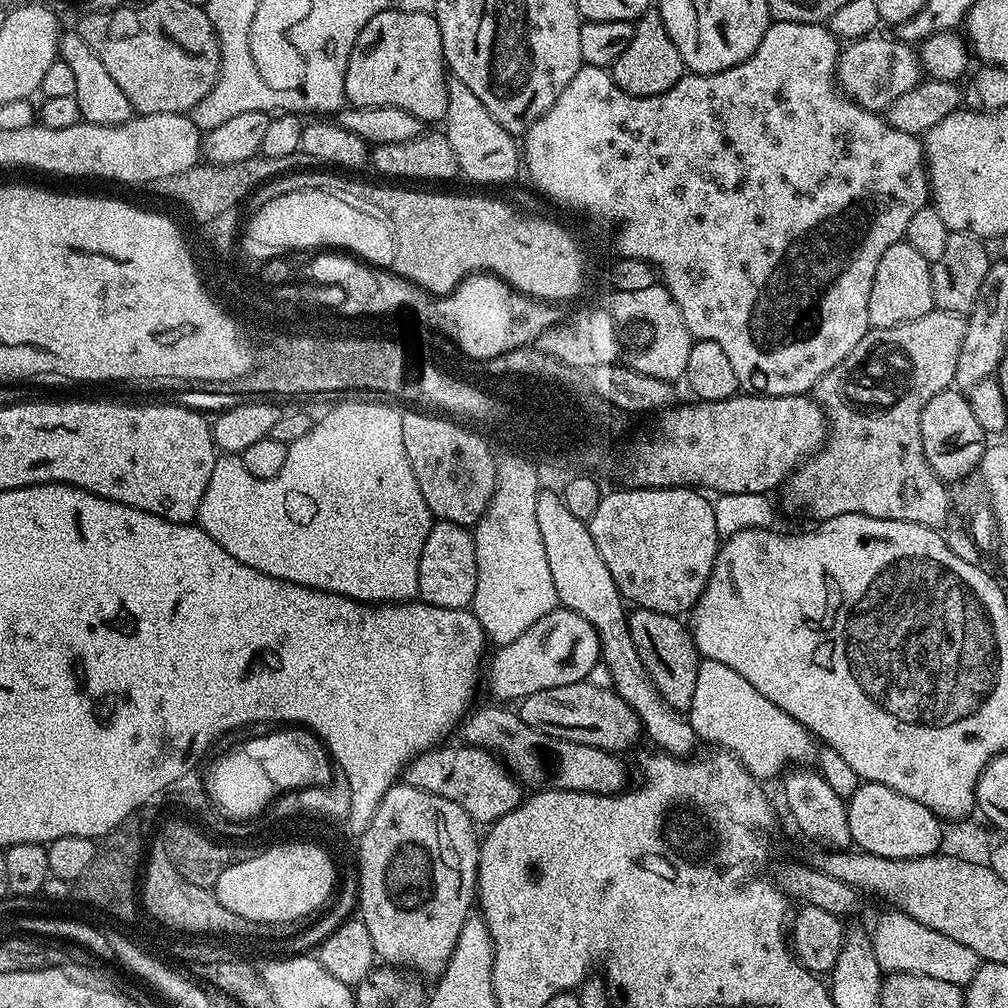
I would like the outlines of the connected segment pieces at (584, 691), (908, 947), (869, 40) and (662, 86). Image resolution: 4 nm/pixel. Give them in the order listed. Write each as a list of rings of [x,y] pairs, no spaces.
[[[581,682],[550,690],[538,690],[519,701],[518,714],[522,722],[526,722],[526,726],[542,734],[620,754],[623,748],[628,748],[636,739],[641,739],[640,718],[616,691],[608,689],[607,692],[592,683]]]
[[[891,911],[886,913],[877,922],[876,929],[871,929],[870,932],[880,969],[888,974],[905,972],[930,978],[942,978],[942,982],[967,986],[982,963],[974,950],[947,937],[946,934],[939,933],[938,930],[932,930],[929,926],[916,922],[914,918],[902,911]]]
[[[881,34],[865,36],[862,40],[853,40],[843,49],[838,61],[838,84],[843,95],[852,97],[856,103],[861,104],[868,111],[879,113],[902,98],[908,90],[914,90],[922,80],[922,65],[917,49],[911,43],[899,38],[887,40]]]
[[[649,10],[635,21],[631,39],[621,47],[620,56],[611,64],[610,75],[622,91],[632,96],[657,96],[686,75],[682,54],[678,54],[678,46],[670,42],[659,11]]]

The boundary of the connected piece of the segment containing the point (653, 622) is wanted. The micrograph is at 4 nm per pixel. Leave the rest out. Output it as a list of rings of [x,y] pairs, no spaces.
[[[636,608],[629,611],[627,617],[638,658],[642,658],[642,666],[654,682],[658,694],[662,694],[662,698],[672,708],[691,709],[696,698],[702,657],[696,651],[696,643],[685,621],[683,624],[680,616],[662,614],[649,608]]]

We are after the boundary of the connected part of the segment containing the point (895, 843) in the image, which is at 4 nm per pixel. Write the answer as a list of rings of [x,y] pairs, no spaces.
[[[864,782],[846,803],[852,844],[859,851],[886,859],[916,859],[941,851],[942,841],[946,836],[940,829],[941,817],[922,806],[922,802],[906,798],[906,794],[885,784]]]

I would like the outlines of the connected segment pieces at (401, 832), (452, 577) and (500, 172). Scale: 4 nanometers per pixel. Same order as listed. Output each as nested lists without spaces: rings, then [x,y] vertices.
[[[403,782],[389,788],[387,794],[378,802],[376,809],[370,813],[370,820],[372,821],[369,822],[368,828],[366,824],[358,840],[358,843],[360,843],[360,872],[358,871],[358,887],[360,890],[360,899],[358,901],[359,919],[364,922],[366,929],[370,932],[375,955],[385,965],[403,966],[405,969],[411,970],[424,978],[429,978],[428,976],[432,976],[431,978],[439,977],[444,970],[444,965],[448,963],[448,959],[452,956],[454,946],[458,942],[458,934],[470,915],[468,907],[471,904],[473,907],[474,897],[478,892],[480,844],[478,843],[478,836],[476,840],[475,830],[477,831],[477,829],[474,827],[474,822],[466,814],[466,810],[462,810],[462,806],[458,806],[441,796],[435,796],[429,792],[412,788]]]
[[[433,523],[419,560],[419,599],[442,609],[468,608],[477,589],[477,560],[473,535],[459,524]]]
[[[453,79],[448,84],[448,115],[442,124],[459,173],[480,184],[504,184],[512,181],[522,168],[522,152],[517,141],[502,130],[484,107],[476,101],[474,94],[461,80]]]

